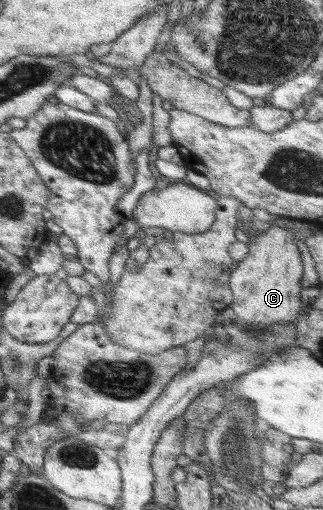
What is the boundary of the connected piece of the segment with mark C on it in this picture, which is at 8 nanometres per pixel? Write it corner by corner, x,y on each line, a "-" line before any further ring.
283,218
270,222
271,227
261,233
254,232
247,240
248,256
241,260
230,274
229,285
233,294
230,309
245,325
271,327
275,323
293,324
302,316
300,285
303,263
297,248
292,222

